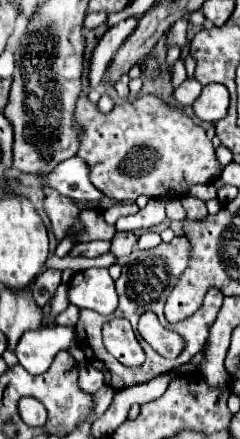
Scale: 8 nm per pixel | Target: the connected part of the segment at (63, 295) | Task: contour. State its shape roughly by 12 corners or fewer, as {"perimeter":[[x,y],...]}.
{"perimeter":[[61,284],[51,300],[47,324],[55,326],[55,316],[63,312],[67,302],[67,286]]}

